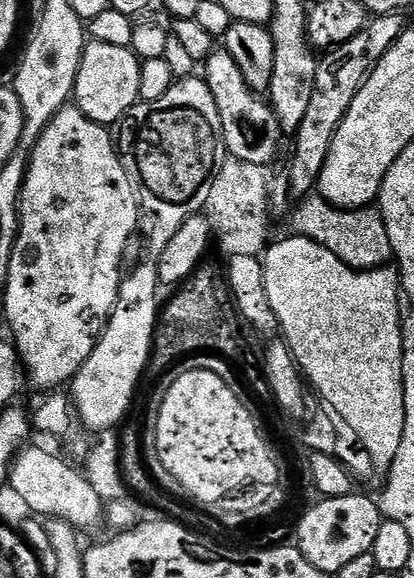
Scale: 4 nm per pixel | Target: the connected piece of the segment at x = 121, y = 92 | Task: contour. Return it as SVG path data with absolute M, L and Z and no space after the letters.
M93 40L87 41L80 68L76 72L76 84L72 95L73 105L77 106L88 120L99 122L101 126L107 128L113 127L113 122L118 122L123 117L129 115L133 106L139 105L140 102L140 72L142 71L142 62L134 55L130 48L116 48L113 44L100 44Z

